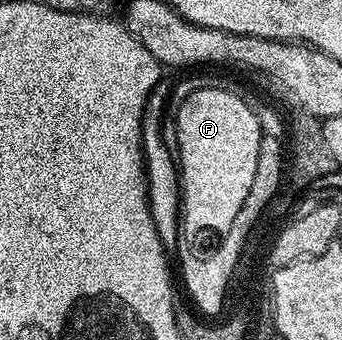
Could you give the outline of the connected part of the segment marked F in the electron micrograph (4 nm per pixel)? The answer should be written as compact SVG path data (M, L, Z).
M207 88L189 94L173 112L173 117L179 147L177 165L181 177L181 221L186 225L191 248L195 248L195 252L207 252L207 248L211 248L211 244L227 232L227 224L232 224L248 197L264 134L257 122L257 114L253 114L240 97L224 88Z

